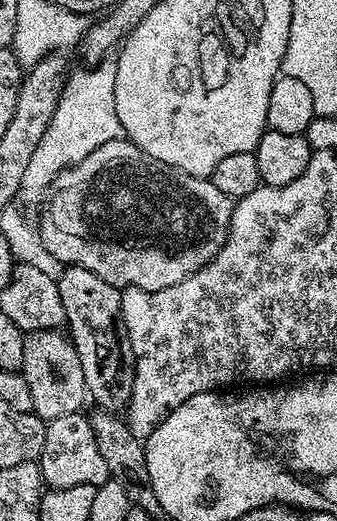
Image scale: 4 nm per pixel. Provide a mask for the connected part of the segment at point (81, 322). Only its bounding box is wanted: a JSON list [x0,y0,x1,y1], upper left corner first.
[55,266,135,412]

